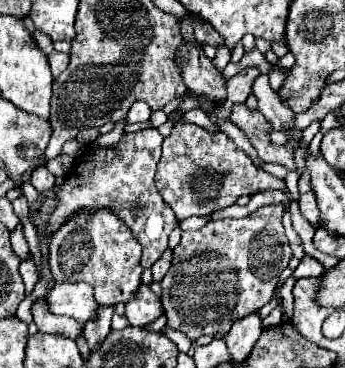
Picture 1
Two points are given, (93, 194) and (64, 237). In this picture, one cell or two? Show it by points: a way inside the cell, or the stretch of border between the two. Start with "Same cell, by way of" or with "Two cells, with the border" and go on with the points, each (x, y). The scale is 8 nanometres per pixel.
Two cells, with the border (49, 243), (51, 243), (55, 232), (63, 227), (64, 221), (75, 217), (75, 214), (82, 211), (93, 213), (100, 209), (107, 210)

